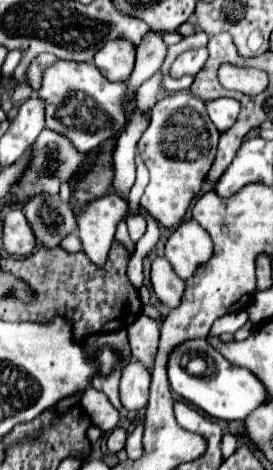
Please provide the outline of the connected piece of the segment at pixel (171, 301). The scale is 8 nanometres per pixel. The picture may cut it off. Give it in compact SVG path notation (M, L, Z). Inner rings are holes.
M154 257L152 259L152 269L150 269L150 281L156 297L166 303L170 309L174 309L184 293L184 281L174 273L170 263L164 257Z

